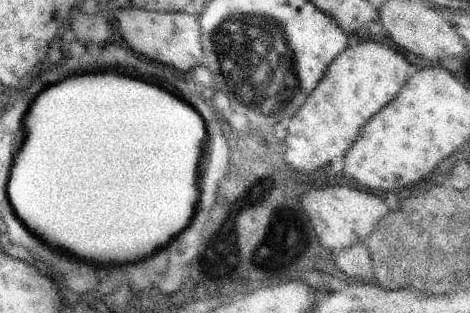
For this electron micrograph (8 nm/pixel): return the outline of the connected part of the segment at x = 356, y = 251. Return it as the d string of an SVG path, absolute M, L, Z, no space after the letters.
M365 243L355 244L340 251L335 265L349 277L360 277L362 281L368 282L375 281L372 257Z

